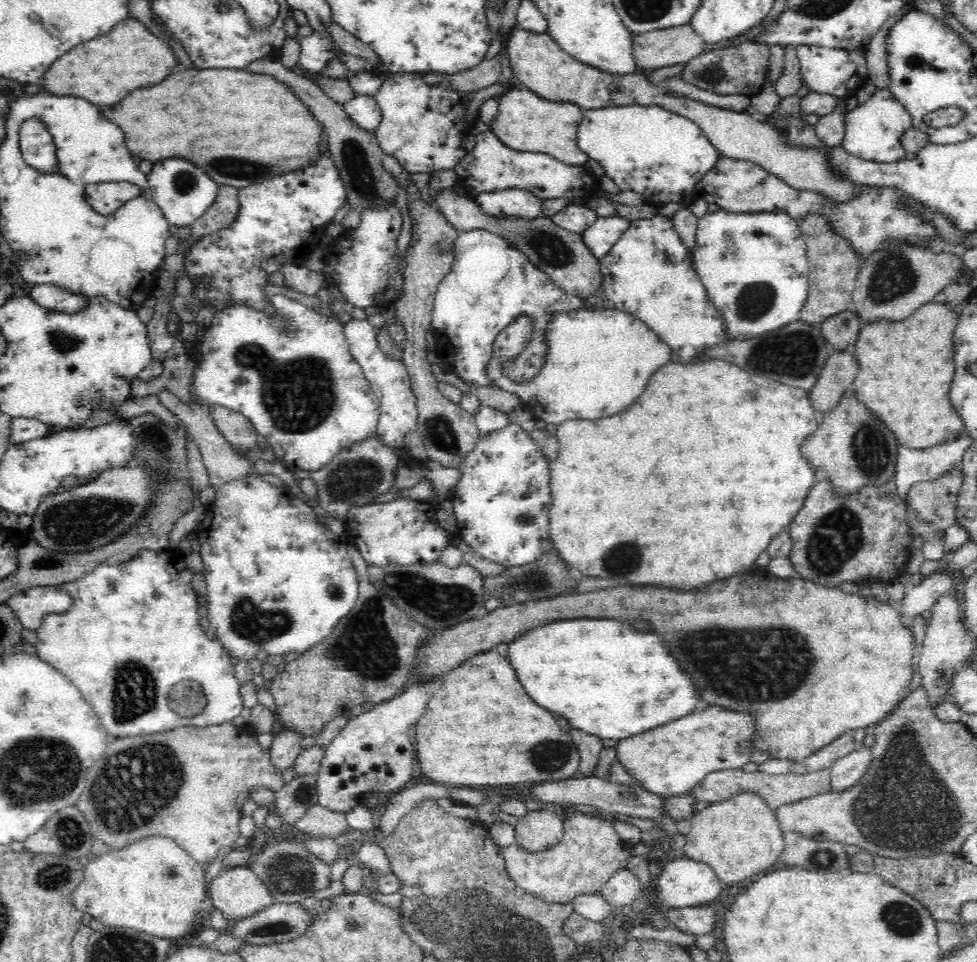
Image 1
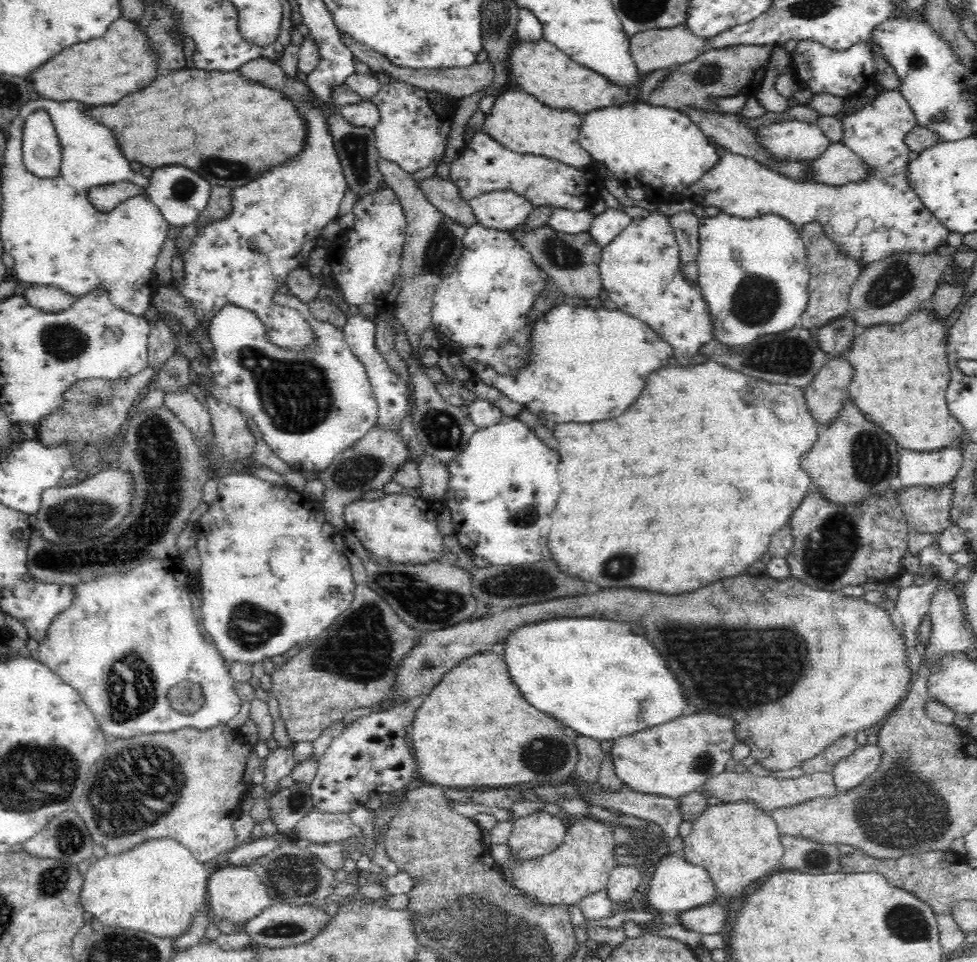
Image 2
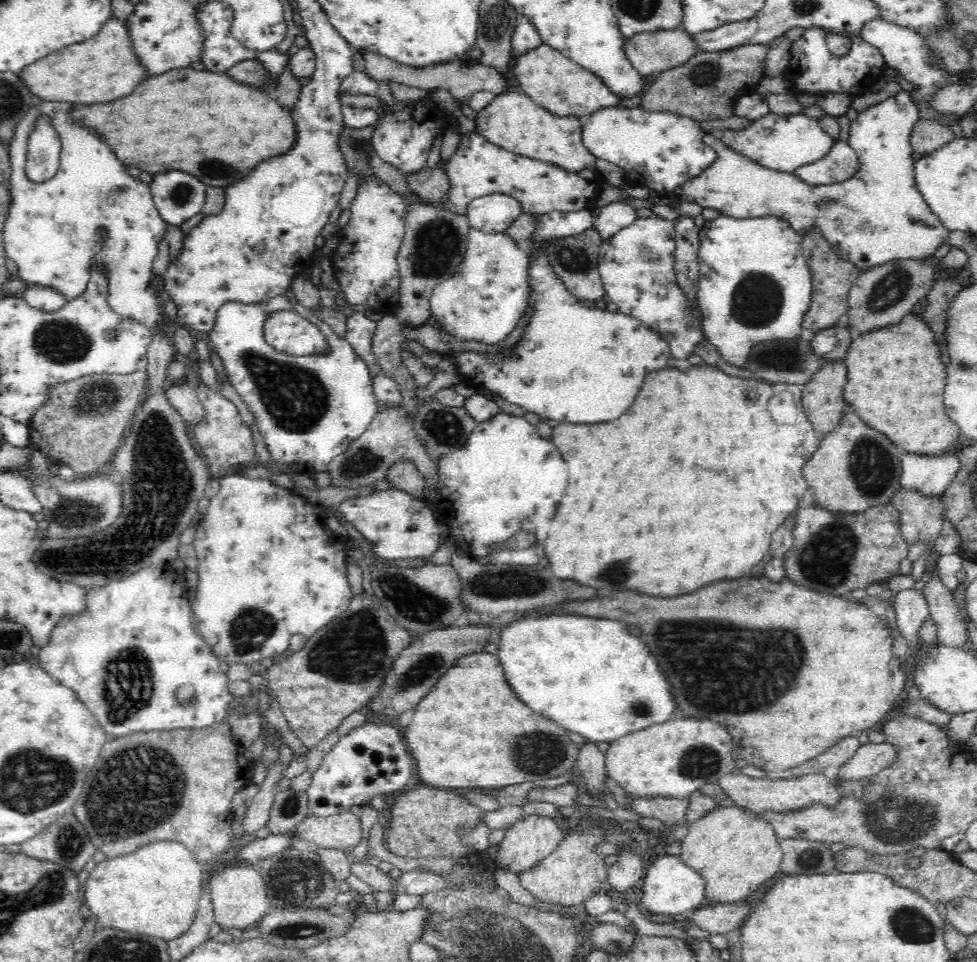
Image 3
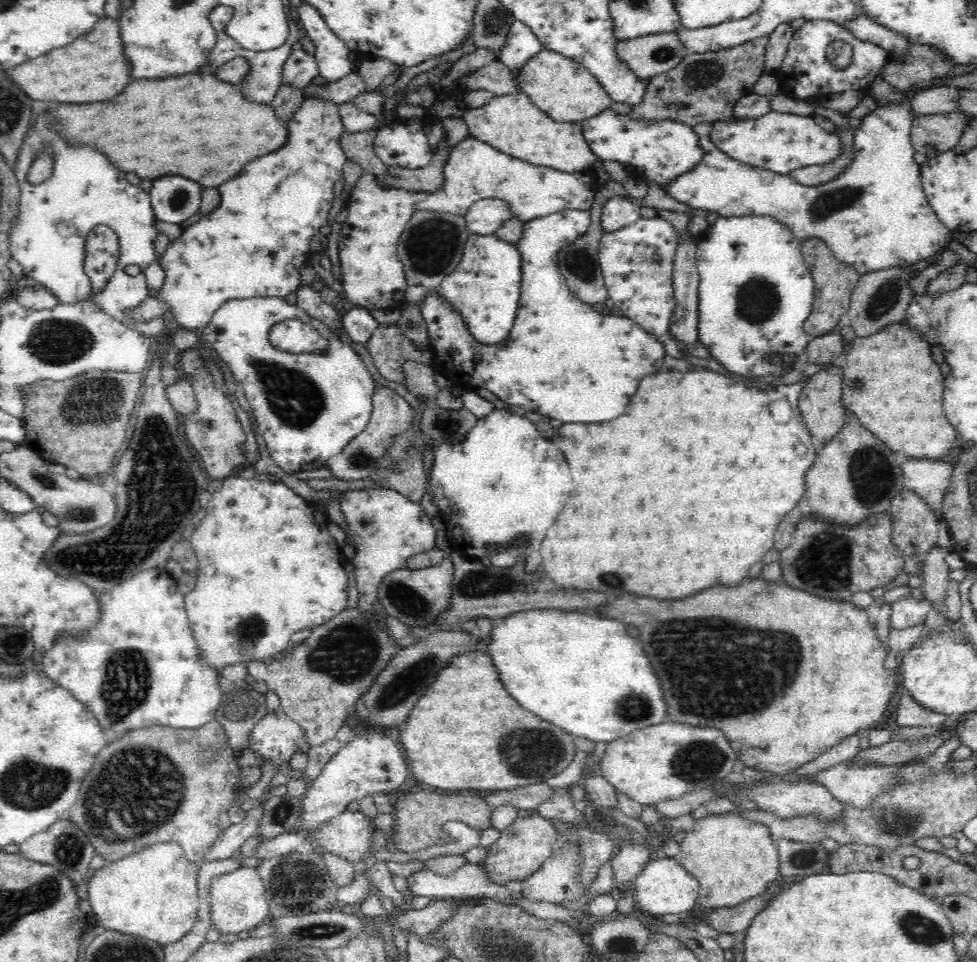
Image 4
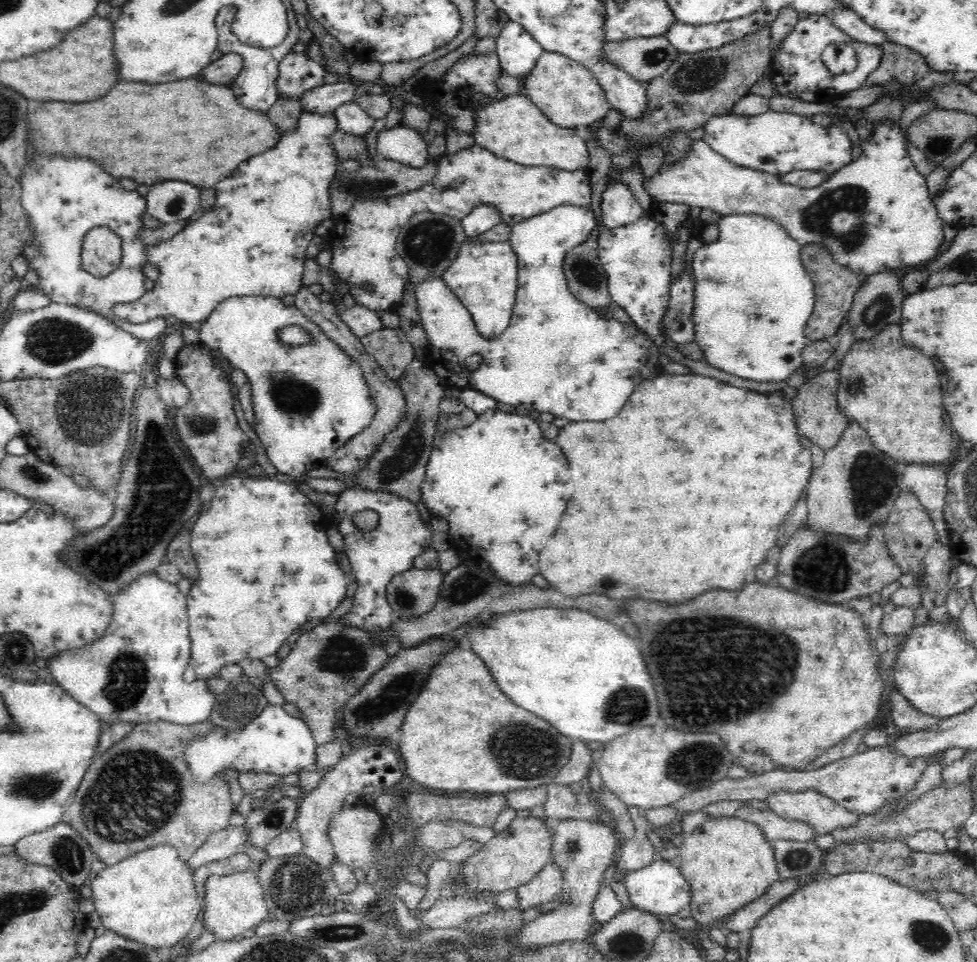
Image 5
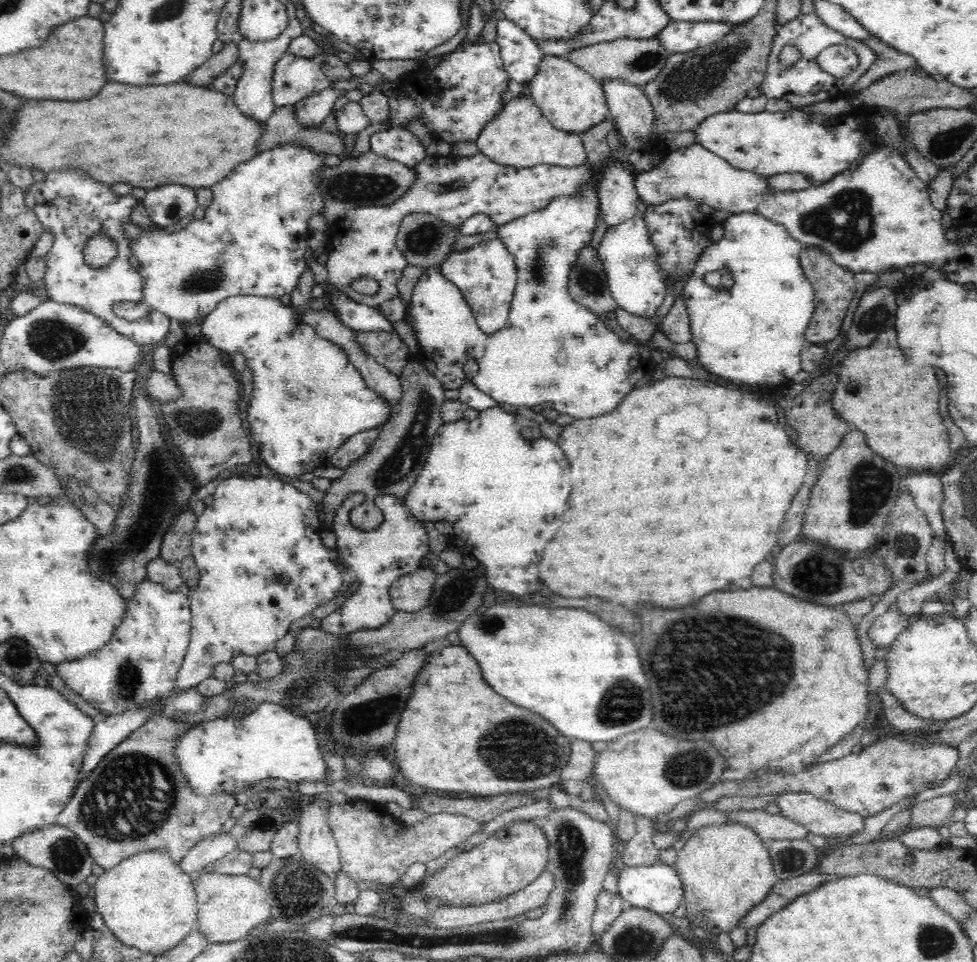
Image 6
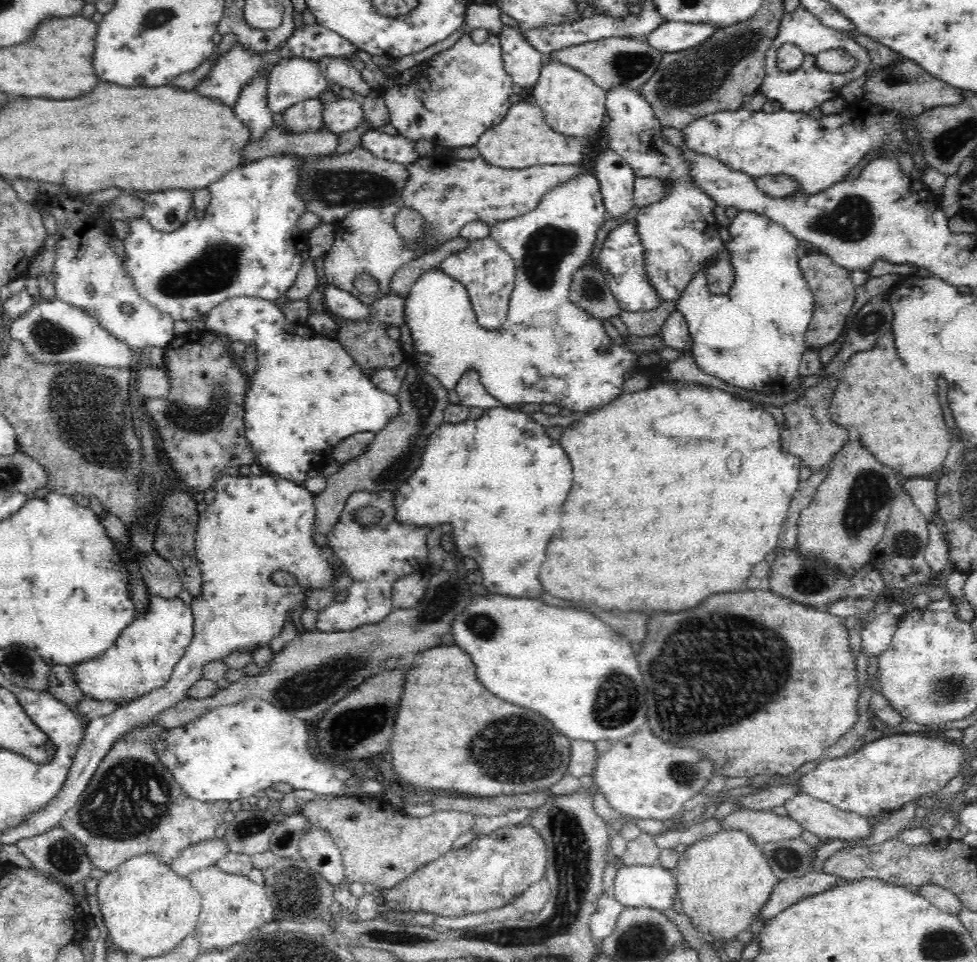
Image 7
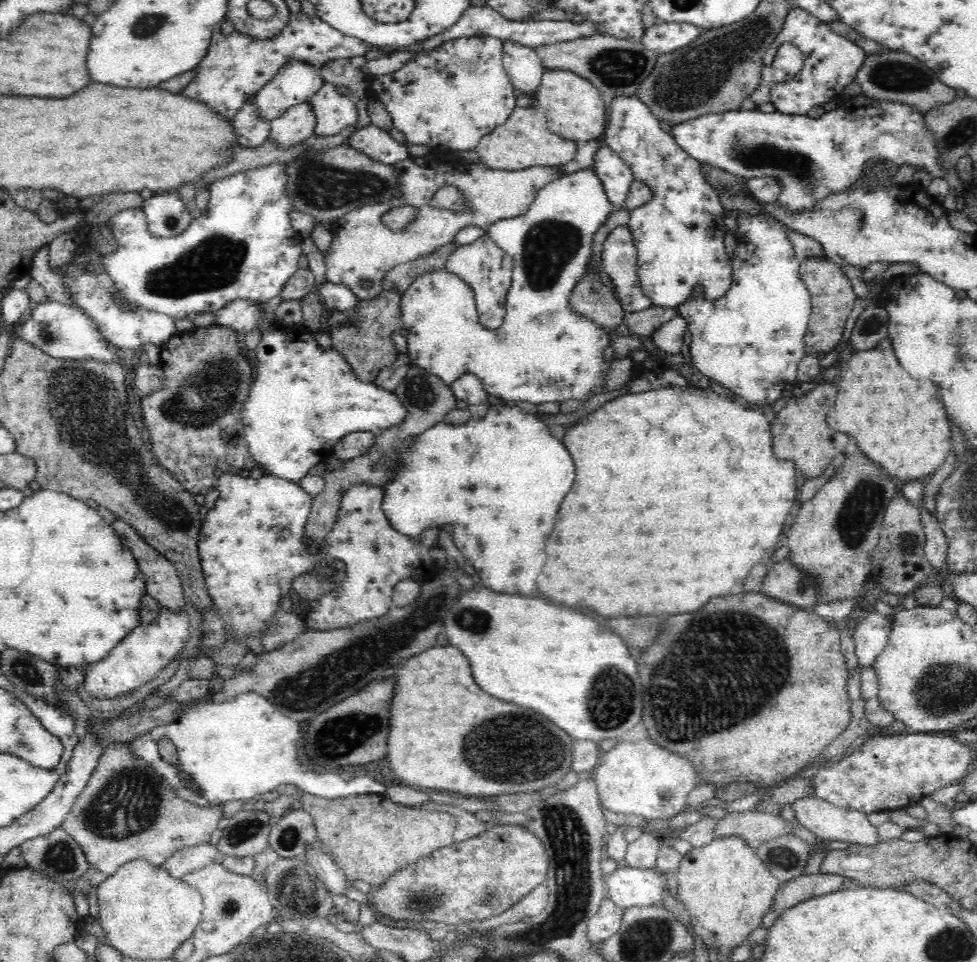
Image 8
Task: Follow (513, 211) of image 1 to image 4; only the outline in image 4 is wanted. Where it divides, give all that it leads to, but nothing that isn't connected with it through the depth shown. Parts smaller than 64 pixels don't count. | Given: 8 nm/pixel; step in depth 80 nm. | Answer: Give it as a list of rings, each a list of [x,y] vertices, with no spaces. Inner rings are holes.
[[[485,198],[474,202],[465,214],[470,234],[491,235],[512,218],[510,204],[498,198]]]

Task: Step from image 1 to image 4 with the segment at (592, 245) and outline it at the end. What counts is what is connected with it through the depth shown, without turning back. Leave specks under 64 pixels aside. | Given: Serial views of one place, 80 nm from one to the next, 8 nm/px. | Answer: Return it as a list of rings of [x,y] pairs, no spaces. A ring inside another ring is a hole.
[[[630,196],[608,199],[601,214],[601,225],[604,232],[614,232],[640,220],[640,206],[630,201]]]

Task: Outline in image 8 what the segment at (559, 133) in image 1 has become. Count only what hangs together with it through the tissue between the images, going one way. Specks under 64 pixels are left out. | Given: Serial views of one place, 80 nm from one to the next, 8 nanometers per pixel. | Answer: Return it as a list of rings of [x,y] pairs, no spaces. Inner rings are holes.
[[[517,106],[508,120],[480,139],[475,152],[479,160],[494,169],[525,169],[535,166],[561,166],[576,158],[577,143],[565,139],[548,128],[544,111],[535,107]]]

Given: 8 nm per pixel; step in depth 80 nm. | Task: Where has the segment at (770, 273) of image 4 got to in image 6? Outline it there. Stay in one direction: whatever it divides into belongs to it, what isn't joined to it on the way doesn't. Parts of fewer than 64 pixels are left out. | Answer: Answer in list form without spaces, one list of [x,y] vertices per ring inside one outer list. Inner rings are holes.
[[[756,213],[732,214],[722,226],[723,237],[704,248],[690,278],[681,286],[690,317],[691,341],[697,347],[698,362],[710,374],[728,378],[734,384],[776,392],[792,384],[801,371],[801,354],[807,345],[805,332],[815,311],[814,289],[800,262],[800,253],[805,246],[790,236],[781,224]],[[724,268],[734,276],[734,284],[729,289],[712,287],[706,276]]]

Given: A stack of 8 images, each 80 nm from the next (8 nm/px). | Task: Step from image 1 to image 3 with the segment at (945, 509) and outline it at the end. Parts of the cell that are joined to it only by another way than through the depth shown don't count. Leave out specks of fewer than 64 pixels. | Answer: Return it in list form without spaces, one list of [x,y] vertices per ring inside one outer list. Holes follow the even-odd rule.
[[[902,487],[891,501],[900,513],[900,531],[908,546],[922,540],[931,548],[944,526],[944,501],[941,496],[926,497],[914,489]]]

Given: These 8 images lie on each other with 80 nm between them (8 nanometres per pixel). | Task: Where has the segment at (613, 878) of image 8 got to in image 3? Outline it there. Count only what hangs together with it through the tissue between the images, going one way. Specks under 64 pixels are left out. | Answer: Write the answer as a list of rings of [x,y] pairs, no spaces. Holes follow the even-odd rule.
[[[659,853],[647,868],[639,905],[643,912],[650,914],[685,914],[698,909],[707,900],[707,888],[700,872],[694,871],[676,855]]]

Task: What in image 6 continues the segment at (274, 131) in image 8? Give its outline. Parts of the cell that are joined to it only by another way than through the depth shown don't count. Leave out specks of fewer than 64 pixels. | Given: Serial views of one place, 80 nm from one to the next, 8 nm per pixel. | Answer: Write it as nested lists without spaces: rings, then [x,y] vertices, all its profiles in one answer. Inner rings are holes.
[[[332,84],[322,92],[317,92],[299,100],[294,105],[294,113],[304,128],[318,128],[324,118],[328,118],[334,111],[334,104],[338,98],[344,96],[346,90],[336,89]]]

